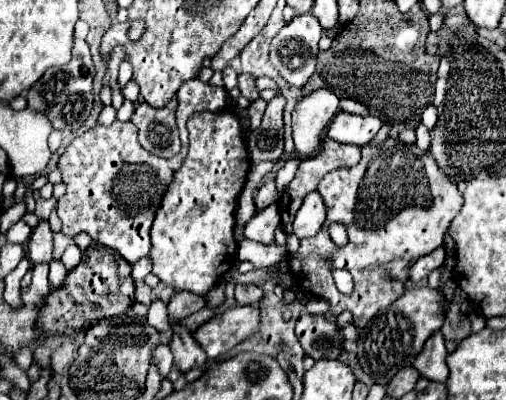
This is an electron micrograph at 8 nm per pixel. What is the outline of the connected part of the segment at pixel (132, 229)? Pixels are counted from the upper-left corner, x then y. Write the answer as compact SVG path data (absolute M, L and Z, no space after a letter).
M192 79L178 89L178 101L180 105L176 119L182 147L176 157L160 159L142 149L136 135L136 125L132 125L132 121L114 121L108 127L96 125L66 147L58 161L66 193L58 199L56 211L62 219L62 231L68 237L88 233L96 243L118 251L130 265L142 257L148 257L150 227L156 209L168 183L172 181L174 171L182 165L188 153L186 119L196 111L222 111L226 105L226 89Z

